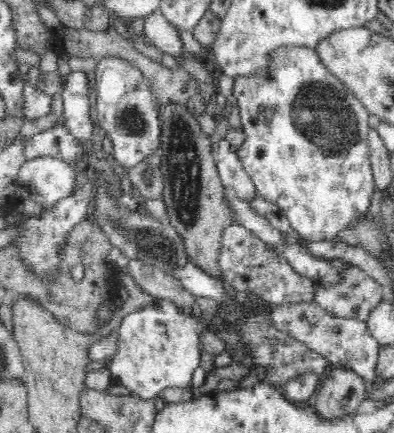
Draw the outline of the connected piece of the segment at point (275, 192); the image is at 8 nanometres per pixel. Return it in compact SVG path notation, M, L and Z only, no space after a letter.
M277 46L269 52L267 66L261 71L234 78L233 96L239 104L239 118L245 132L245 140L235 147L235 155L258 194L276 204L304 240L332 241L365 216L375 194L369 160L357 156L357 150L363 150L366 143L370 114L349 88L329 73L313 47Z

